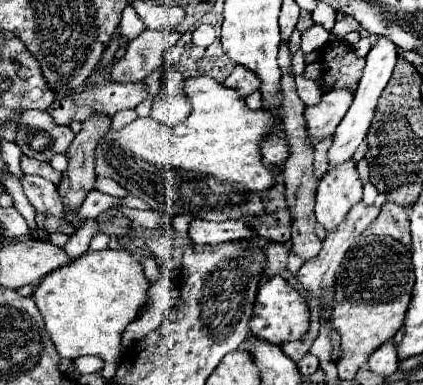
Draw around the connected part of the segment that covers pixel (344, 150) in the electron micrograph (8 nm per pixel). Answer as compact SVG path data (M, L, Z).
M379 38L377 44L371 48L371 52L367 54L367 64L365 64L365 70L363 70L363 76L359 80L359 86L357 86L357 92L355 92L355 100L349 108L349 112L345 114L345 118L341 120L341 124L337 126L337 132L335 132L335 142L329 150L329 164L335 166L335 164L341 164L345 162L347 158L353 156L353 152L357 150L357 146L363 142L363 138L367 136L367 130L369 130L369 124L373 120L373 114L375 114L375 108L377 108L377 100L383 92L383 88L387 86L389 78L391 78L391 72L393 72L393 66L397 62L397 46L393 46L391 40L387 38Z

